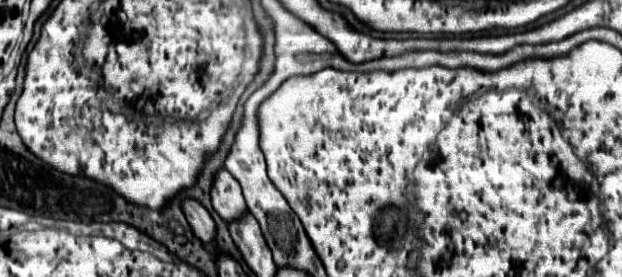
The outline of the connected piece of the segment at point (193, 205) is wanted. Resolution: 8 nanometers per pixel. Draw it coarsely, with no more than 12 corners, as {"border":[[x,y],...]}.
{"border":[[186,197],[182,211],[204,245],[214,243],[216,225],[196,199]]}

